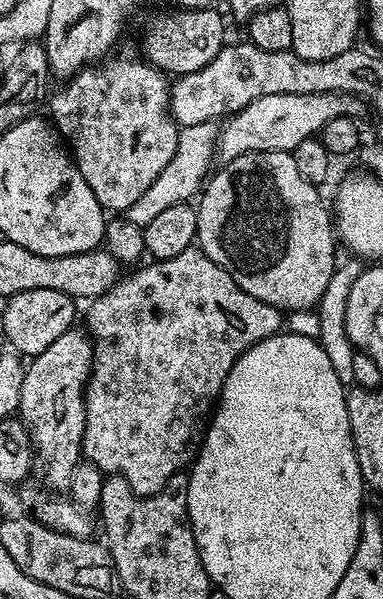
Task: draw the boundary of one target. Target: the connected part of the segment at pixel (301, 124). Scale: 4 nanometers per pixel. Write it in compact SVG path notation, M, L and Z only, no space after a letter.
M338 91L327 93L271 93L267 97L259 97L251 101L241 111L228 116L220 128L215 144L215 155L222 164L230 163L235 157L243 157L247 153L292 153L303 141L314 138L327 125L327 121L335 121L335 117L347 116L348 119L364 120L367 115L365 103L357 95L348 95Z

